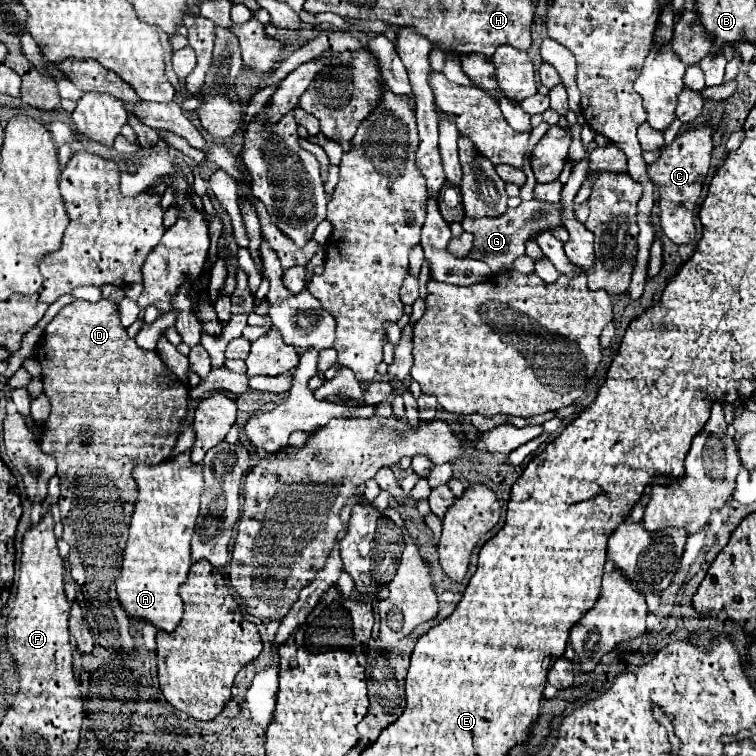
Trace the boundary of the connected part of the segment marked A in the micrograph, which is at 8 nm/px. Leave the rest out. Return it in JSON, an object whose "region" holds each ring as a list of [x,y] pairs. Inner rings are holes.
{"region":[[[190,452],[154,466],[134,468],[138,496],[130,520],[130,534],[122,556],[122,574],[116,592],[122,608],[132,620],[146,620],[158,630],[172,632],[182,620],[182,600],[178,586],[190,572],[190,538],[200,508],[202,466],[190,462]]]}

